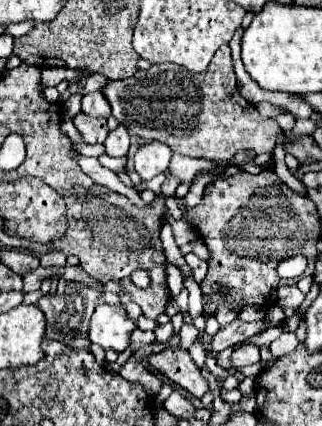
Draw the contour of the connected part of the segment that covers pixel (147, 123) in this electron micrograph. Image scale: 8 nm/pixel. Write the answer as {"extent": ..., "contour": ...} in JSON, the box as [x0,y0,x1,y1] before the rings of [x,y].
{"extent":[105,44,279,160],"contour":[[[223,44],[205,72],[191,72],[177,64],[153,64],[149,70],[137,70],[131,78],[107,84],[105,98],[113,108],[113,116],[127,130],[143,140],[165,142],[173,152],[189,158],[229,160],[241,148],[261,154],[261,128],[279,126],[271,118],[263,118],[237,88],[231,50]]]}

